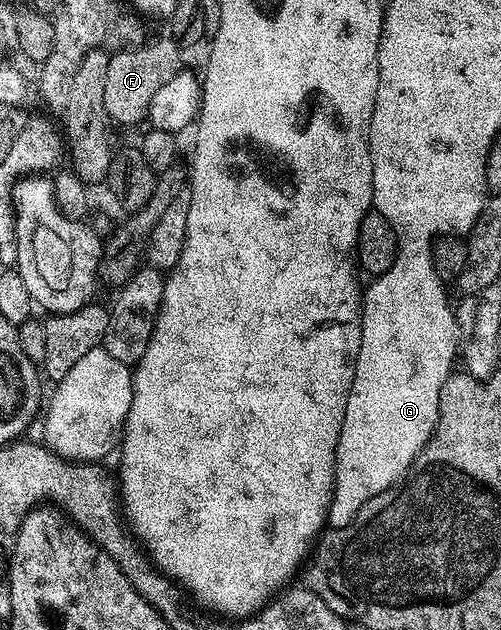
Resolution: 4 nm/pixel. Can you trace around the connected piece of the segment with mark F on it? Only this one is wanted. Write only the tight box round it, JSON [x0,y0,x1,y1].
[100,38,180,126]

